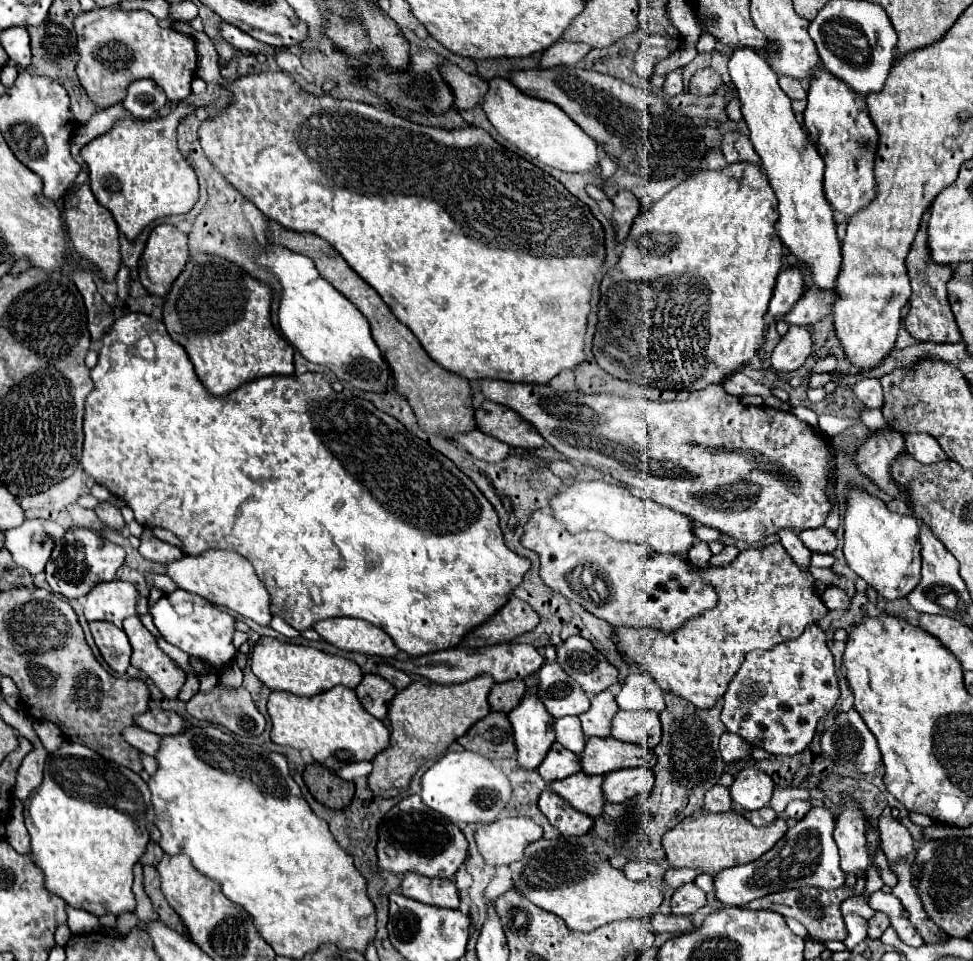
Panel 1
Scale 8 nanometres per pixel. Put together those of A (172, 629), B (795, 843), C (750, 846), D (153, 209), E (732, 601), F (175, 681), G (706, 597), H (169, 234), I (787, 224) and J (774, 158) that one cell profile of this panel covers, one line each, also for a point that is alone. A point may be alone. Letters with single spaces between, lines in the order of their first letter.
A
B
C
D
E
F
G
H
I J

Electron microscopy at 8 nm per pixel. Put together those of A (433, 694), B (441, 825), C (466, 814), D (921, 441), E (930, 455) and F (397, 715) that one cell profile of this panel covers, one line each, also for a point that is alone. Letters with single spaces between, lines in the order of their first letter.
A F
B
C
D E

